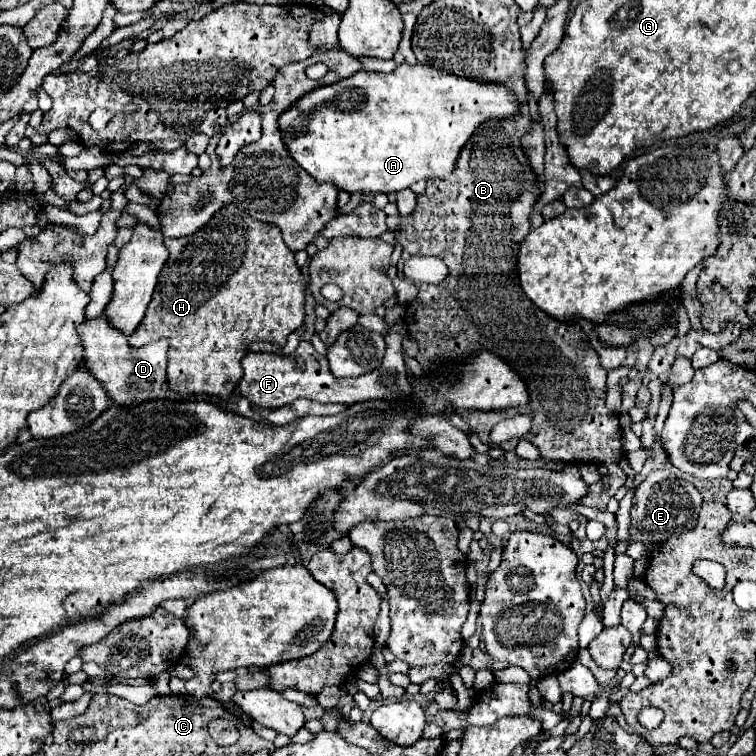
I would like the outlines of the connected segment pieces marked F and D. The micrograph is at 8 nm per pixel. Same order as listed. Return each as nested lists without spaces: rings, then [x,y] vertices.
[[[394,323],[388,331],[386,339],[386,355],[380,369],[360,375],[356,379],[336,379],[328,367],[328,359],[318,355],[308,341],[300,341],[294,355],[276,355],[276,353],[248,353],[242,361],[244,377],[238,385],[240,393],[250,401],[252,407],[262,409],[278,409],[282,405],[290,405],[292,401],[304,397],[320,403],[364,403],[364,401],[412,401],[412,387],[408,383],[404,357],[402,357],[402,339],[404,329]]]
[[[96,317],[84,321],[76,329],[80,337],[80,345],[84,349],[84,365],[88,373],[102,383],[106,395],[122,407],[130,407],[134,403],[146,403],[162,397],[162,385],[166,381],[166,353],[168,341],[150,343],[144,349],[132,349],[128,345],[128,337],[108,325],[106,317]]]

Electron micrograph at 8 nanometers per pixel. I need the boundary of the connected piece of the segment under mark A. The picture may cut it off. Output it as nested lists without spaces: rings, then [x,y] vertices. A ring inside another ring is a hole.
[[[398,65],[396,71],[392,73],[370,73],[370,71],[364,71],[360,69],[358,73],[350,75],[348,79],[342,79],[338,83],[332,83],[332,85],[322,85],[322,87],[316,87],[308,93],[304,93],[292,107],[288,107],[280,117],[278,117],[278,129],[282,133],[282,139],[284,139],[284,145],[290,153],[290,157],[304,169],[312,175],[312,179],[316,179],[318,183],[334,183],[338,189],[342,191],[348,191],[348,193],[362,193],[362,195],[368,195],[368,193],[398,193],[406,187],[410,187],[412,183],[416,181],[422,181],[422,179],[444,179],[452,173],[454,169],[454,163],[456,163],[456,157],[460,155],[460,149],[464,147],[464,143],[468,141],[468,137],[476,131],[476,125],[488,121],[488,119],[504,119],[504,117],[510,117],[512,113],[516,113],[518,105],[516,105],[516,95],[510,91],[510,89],[504,89],[502,85],[484,85],[480,81],[472,81],[472,79],[466,79],[466,77],[454,77],[454,75],[448,75],[444,71],[438,71],[434,67],[422,67],[422,65]]]

